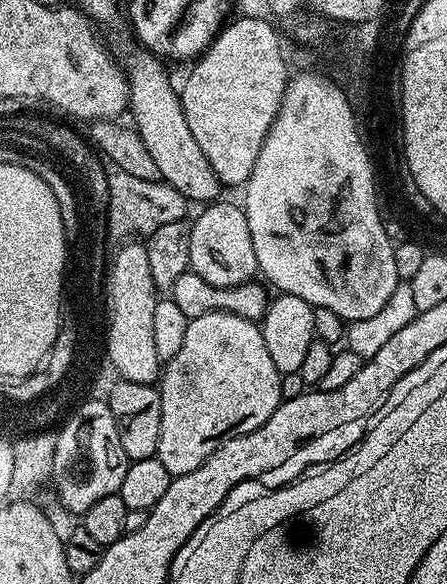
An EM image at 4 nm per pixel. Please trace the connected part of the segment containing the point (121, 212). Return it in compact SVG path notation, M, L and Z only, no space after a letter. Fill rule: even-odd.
M115 164L106 165L108 178L108 208L107 208L107 236L115 242L123 242L136 232L136 237L148 238L171 222L184 220L188 217L189 201L173 186L164 184L162 179L145 181L144 178L133 178L125 170Z

